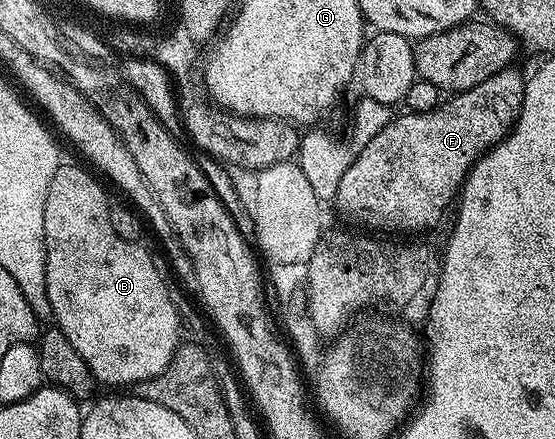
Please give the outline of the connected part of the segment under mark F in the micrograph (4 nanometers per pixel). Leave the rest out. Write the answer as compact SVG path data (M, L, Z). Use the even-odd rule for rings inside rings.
M517 69L500 71L471 89L450 94L446 103L445 100L438 102L430 111L409 111L393 117L385 128L362 145L354 163L343 173L332 202L351 222L357 223L358 228L377 223L386 227L418 226L425 229L425 223L442 222L449 202L451 207L458 198L474 163L501 142L517 124L525 96L525 81L526 76L520 75Z

